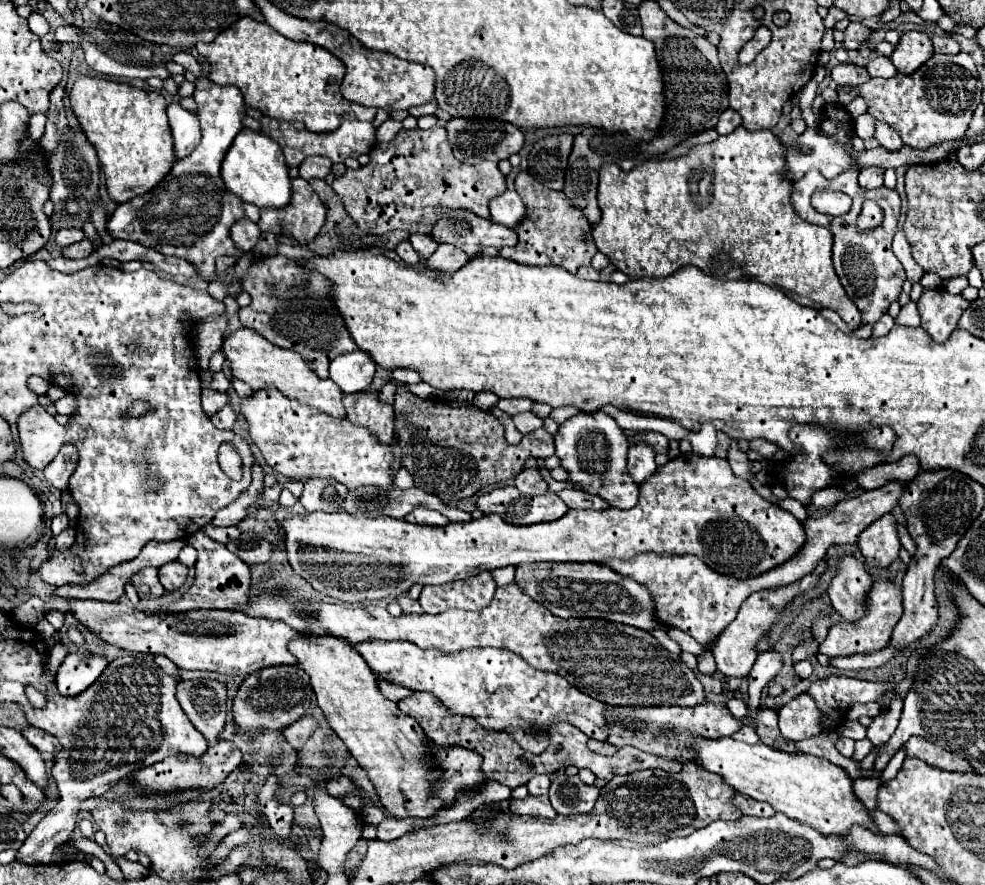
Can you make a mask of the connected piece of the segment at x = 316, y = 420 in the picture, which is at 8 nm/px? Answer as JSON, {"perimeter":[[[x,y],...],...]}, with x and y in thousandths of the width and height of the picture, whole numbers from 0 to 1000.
{"perimeter":[[[279,440],[257,442],[255,449],[245,453],[245,467],[253,478],[253,492],[257,501],[263,505],[271,525],[293,541],[314,541],[314,539],[338,539],[354,553],[362,553],[369,548],[379,548],[385,553],[397,553],[401,546],[395,537],[395,528],[399,521],[399,505],[385,501],[371,482],[358,480],[354,473],[340,473],[320,460],[310,460],[297,451],[285,446]]]}

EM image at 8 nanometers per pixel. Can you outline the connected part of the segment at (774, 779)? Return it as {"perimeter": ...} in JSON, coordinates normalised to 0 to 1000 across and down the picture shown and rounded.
{"perimeter":[[[704,833],[704,849],[710,855],[710,864],[722,873],[734,876],[734,880],[750,896],[769,905],[781,907],[787,916],[827,934],[834,944],[858,944],[864,932],[882,934],[892,939],[882,916],[866,896],[866,882],[856,867],[846,864],[838,855],[829,853],[801,853],[787,849],[777,840],[760,842],[736,835],[712,835]]]}

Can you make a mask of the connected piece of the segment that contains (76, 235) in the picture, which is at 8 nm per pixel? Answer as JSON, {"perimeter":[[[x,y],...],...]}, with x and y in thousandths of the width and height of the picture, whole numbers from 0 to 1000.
{"perimeter":[[[70,256],[70,259],[60,259],[58,266],[56,266],[56,275],[58,275],[60,279],[68,279],[68,277],[72,277],[72,275],[82,272],[84,268],[86,268],[86,266],[84,266],[82,259],[74,259],[74,256]]]}

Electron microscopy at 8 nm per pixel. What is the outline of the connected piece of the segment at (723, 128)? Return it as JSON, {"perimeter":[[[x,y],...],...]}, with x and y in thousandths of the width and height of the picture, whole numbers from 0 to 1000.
{"perimeter":[[[736,123],[736,125],[732,128],[730,139],[728,139],[726,146],[728,146],[732,153],[740,153],[740,150],[744,150],[750,141],[752,141],[752,132],[748,130],[748,125],[744,125],[744,123]]]}

